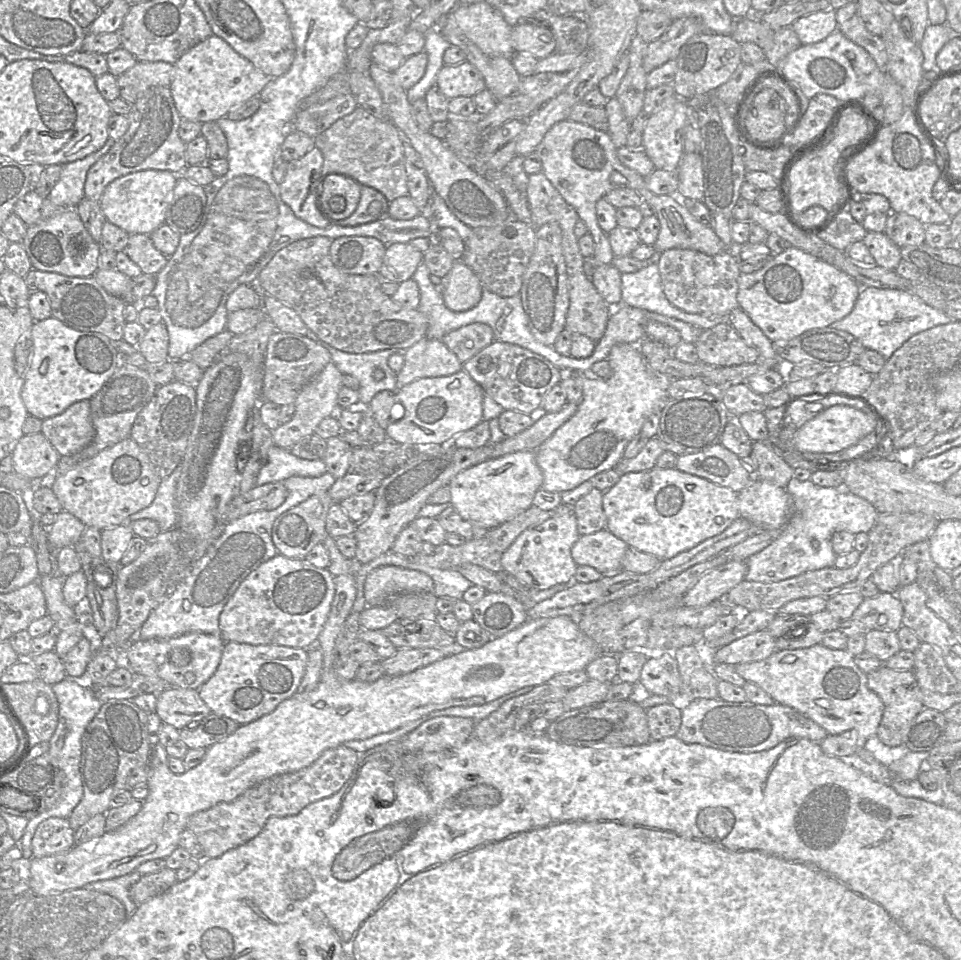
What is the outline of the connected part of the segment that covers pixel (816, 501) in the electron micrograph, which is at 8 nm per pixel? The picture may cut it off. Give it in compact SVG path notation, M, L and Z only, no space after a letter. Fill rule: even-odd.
M793 477L787 487L793 503L793 514L781 530L780 535L766 548L750 556L746 560L747 574L745 580L761 583L775 583L798 576L807 571L833 567L837 555L832 548L832 536L838 531L847 531L854 535L868 533L878 518L878 511L864 498L857 496L844 488L821 487L810 479L800 481Z

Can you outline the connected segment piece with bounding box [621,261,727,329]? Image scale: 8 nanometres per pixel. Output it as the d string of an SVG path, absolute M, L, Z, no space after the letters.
M647 261L637 272L621 274L621 303L681 320L699 329L713 328L727 321L727 317L705 317L672 305L662 289L658 265L652 261Z

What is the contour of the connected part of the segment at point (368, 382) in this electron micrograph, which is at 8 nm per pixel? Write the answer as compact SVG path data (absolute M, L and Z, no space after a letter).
M310 329L306 337L325 348L331 355L332 362L343 373L349 374L359 380L359 388L357 390L359 395L359 406L367 406L373 397L380 391L390 390L396 392L397 390L397 373L388 366L388 358L395 354L403 354L406 350L380 350L366 353L348 353L335 349L326 342L318 338L318 336Z

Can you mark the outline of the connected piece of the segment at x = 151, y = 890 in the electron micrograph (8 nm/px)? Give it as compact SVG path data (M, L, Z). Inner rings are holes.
M165 867L159 872L141 876L140 880L130 888L130 898L139 906L168 890L176 881L176 871Z

